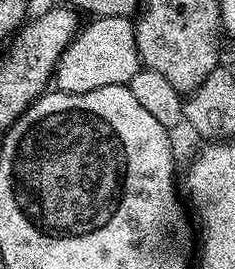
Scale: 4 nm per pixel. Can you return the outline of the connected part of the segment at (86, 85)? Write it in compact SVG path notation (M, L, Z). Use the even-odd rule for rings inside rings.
M123 17L93 19L80 28L67 49L59 57L52 82L56 90L67 93L87 93L107 85L127 85L143 64L135 45L134 20Z

